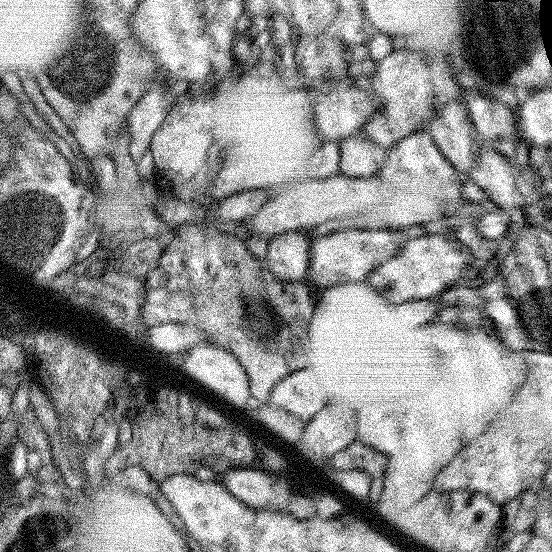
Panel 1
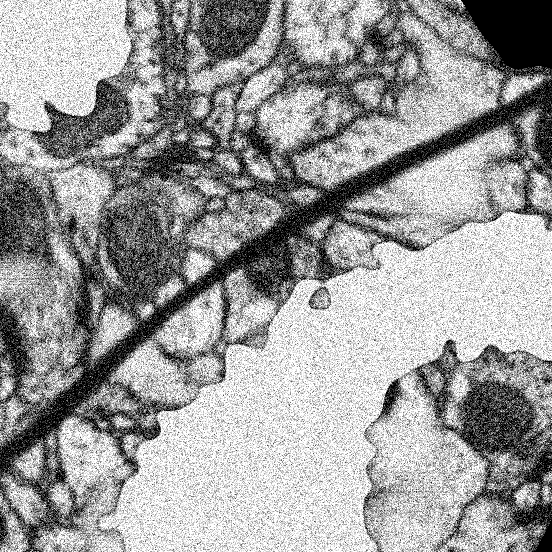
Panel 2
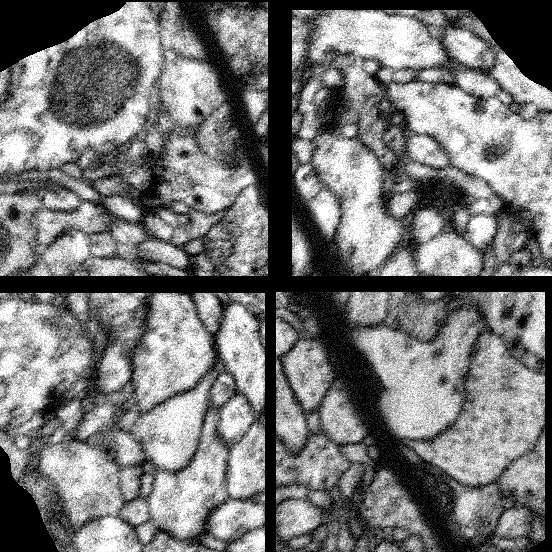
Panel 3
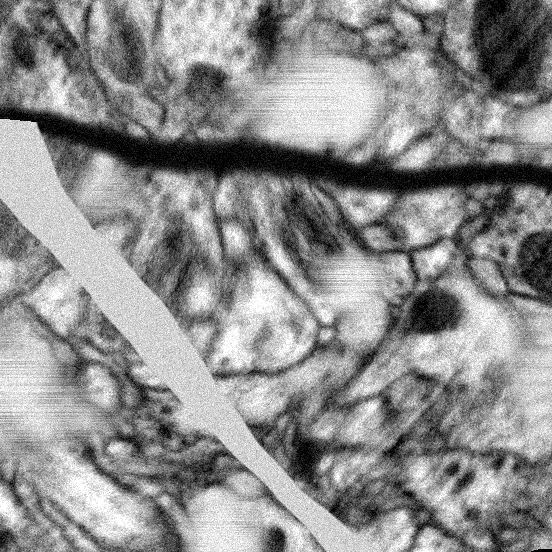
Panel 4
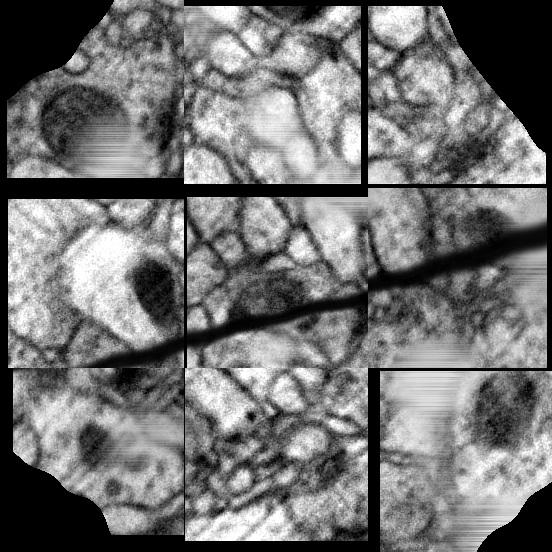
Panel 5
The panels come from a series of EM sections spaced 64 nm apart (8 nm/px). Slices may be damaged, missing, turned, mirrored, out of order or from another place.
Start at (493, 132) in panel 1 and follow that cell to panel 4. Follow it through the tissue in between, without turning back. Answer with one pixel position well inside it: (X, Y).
(498, 121)

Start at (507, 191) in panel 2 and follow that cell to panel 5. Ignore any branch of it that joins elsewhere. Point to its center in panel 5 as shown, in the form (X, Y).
(295, 56)

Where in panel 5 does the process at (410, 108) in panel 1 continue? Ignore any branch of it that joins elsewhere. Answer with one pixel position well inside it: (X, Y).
(336, 86)

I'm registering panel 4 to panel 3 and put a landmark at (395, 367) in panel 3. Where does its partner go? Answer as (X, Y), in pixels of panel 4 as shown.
(451, 348)

